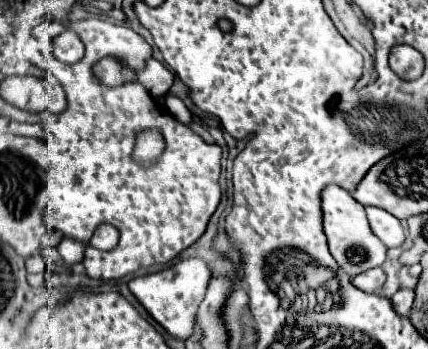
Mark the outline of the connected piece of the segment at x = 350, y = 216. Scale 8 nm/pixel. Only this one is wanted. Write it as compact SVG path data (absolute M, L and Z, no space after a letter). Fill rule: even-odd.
M327 186L321 194L323 200L323 230L327 234L329 242L329 252L337 260L339 268L343 268L349 276L361 274L365 270L377 268L385 262L385 252L387 248L383 242L371 232L367 216L365 216L365 206L359 204L347 190L339 186ZM357 246L357 250L355 250Z

